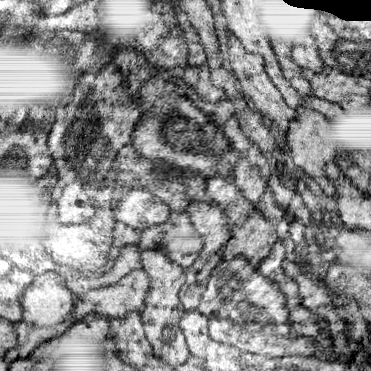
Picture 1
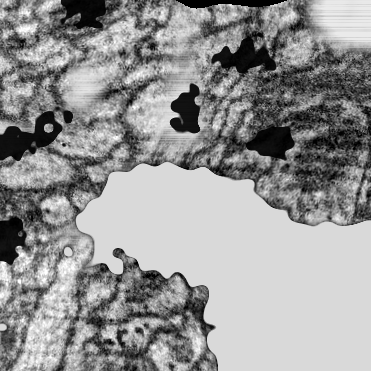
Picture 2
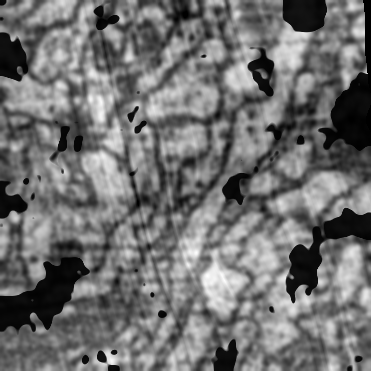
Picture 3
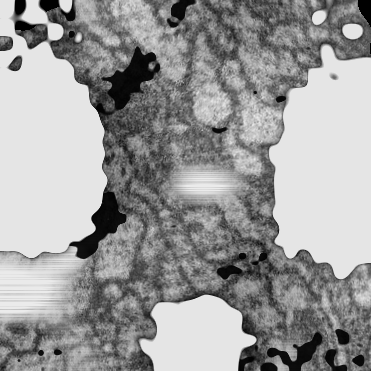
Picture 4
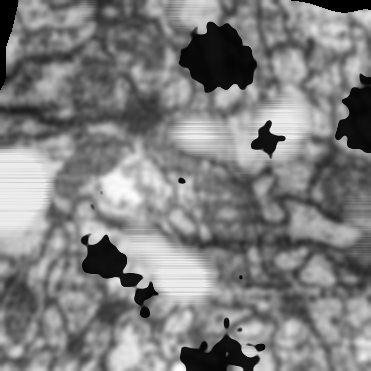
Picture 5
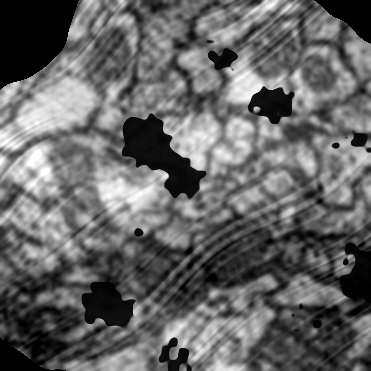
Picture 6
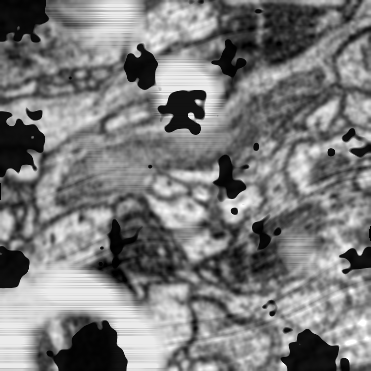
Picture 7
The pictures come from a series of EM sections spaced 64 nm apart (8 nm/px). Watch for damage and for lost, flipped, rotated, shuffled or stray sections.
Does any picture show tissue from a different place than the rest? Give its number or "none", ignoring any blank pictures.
7

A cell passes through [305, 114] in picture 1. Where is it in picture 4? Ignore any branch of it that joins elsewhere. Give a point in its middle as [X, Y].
[209, 102]

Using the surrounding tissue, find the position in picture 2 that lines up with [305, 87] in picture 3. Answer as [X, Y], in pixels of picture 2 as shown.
[46, 270]

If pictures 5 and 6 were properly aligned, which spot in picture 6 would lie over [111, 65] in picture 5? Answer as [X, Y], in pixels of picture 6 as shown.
[40, 285]

